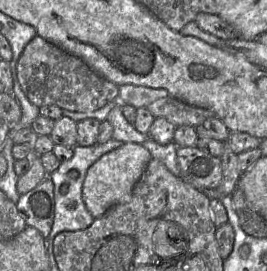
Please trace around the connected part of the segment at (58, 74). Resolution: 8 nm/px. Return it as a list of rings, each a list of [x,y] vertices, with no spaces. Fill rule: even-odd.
[[[36,35],[24,48],[16,66],[17,78],[28,100],[37,107],[56,105],[74,112],[88,112],[119,99],[119,86],[110,82],[77,57]]]

